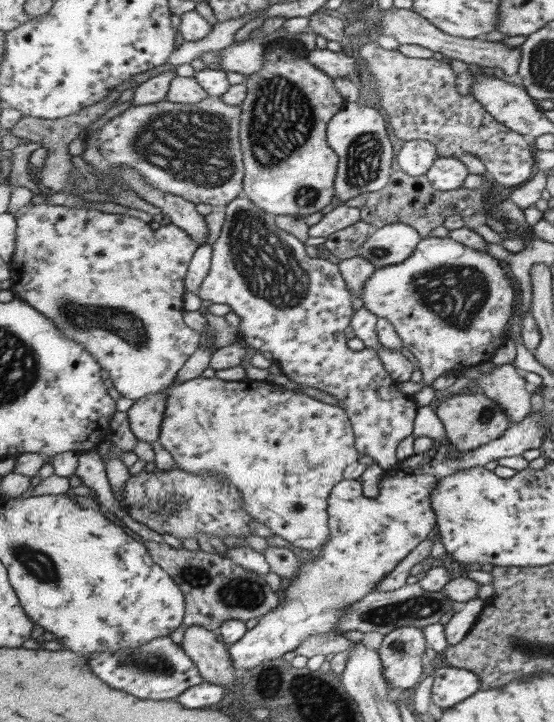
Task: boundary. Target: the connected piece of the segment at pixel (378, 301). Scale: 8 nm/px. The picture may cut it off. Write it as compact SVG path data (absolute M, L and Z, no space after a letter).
M424 238L413 257L399 265L383 266L367 280L363 289L364 308L380 318L387 318L395 326L404 346L417 358L419 370L424 375L425 389L416 393L419 407L430 406L437 391L433 382L447 373L460 373L477 364L491 360L504 344L505 326L513 316L515 290L505 275L499 260L487 252L471 250L453 238Z

